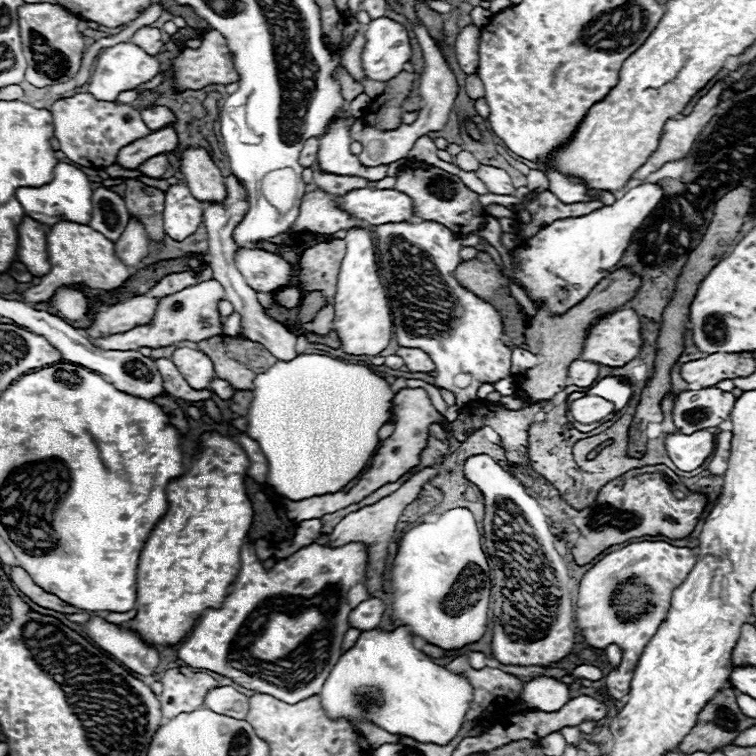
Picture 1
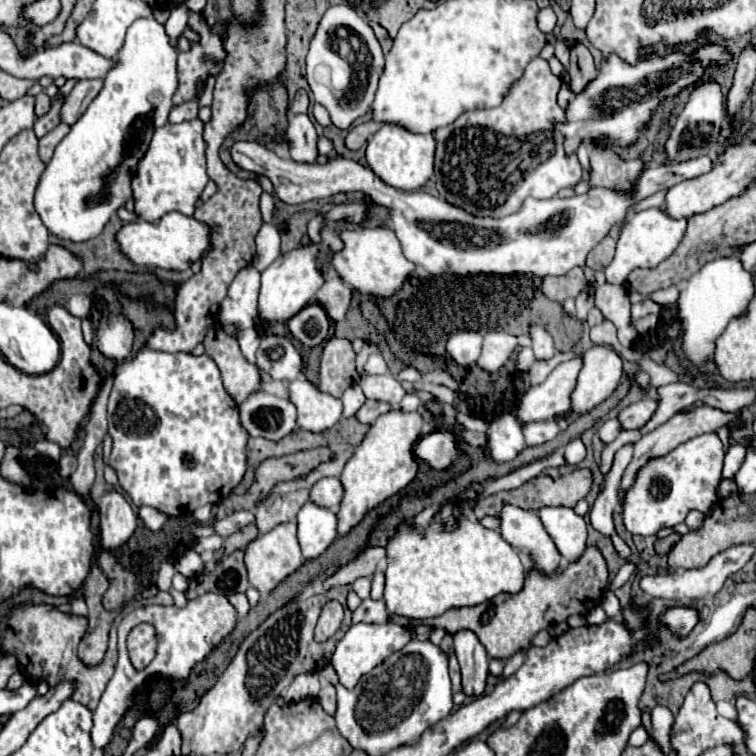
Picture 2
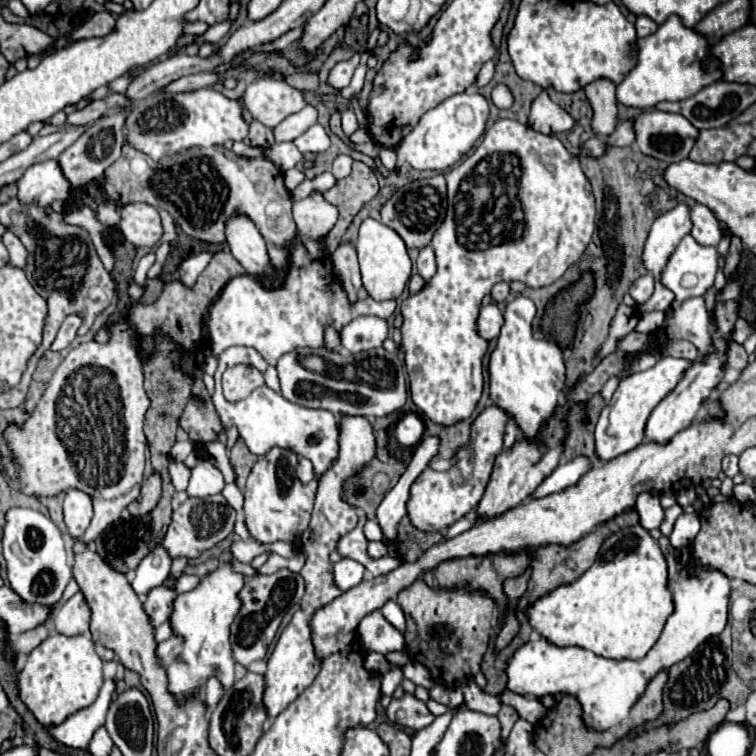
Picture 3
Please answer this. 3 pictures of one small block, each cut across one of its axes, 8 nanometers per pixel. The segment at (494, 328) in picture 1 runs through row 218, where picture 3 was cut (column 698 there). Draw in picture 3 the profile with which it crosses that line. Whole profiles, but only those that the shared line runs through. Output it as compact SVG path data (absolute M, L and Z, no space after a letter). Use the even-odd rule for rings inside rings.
M688 298L676 306L676 310L664 322L664 330L668 338L688 338L698 348L698 358L716 352L704 298Z

